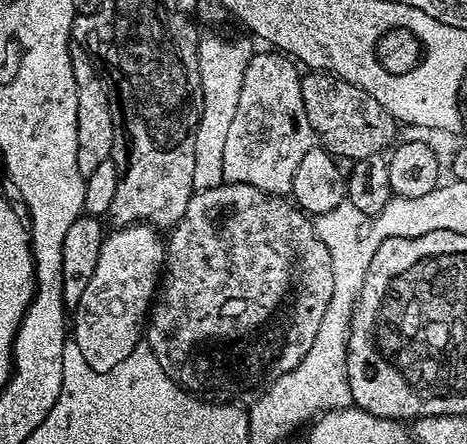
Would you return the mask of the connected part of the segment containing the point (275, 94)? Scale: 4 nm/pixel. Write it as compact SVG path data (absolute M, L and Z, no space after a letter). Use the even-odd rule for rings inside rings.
M271 51L252 54L249 69L245 69L245 81L241 81L241 101L237 101L237 114L225 140L225 169L223 178L228 183L253 185L263 192L288 194L293 173L306 153L317 145L315 130L305 113L305 101L301 97L301 71L298 71L283 55Z

